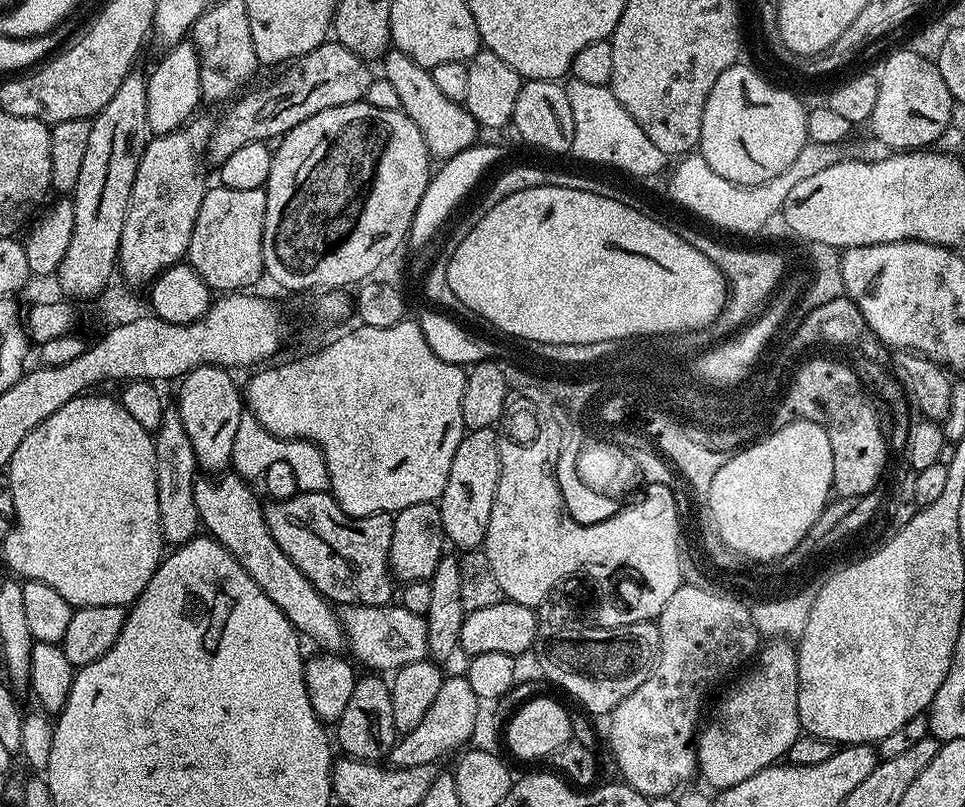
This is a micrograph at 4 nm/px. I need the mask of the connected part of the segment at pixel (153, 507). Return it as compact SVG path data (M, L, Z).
M85 394L75 396L62 410L54 410L46 422L34 426L22 442L18 442L18 450L10 458L6 469L6 479L10 490L14 494L14 510L16 519L13 523L10 534L6 534L6 542L2 545L4 560L13 568L17 577L24 580L37 580L46 582L46 586L54 586L66 602L70 602L73 609L85 608L86 606L121 606L131 605L133 600L137 600L154 570L158 567L165 551L166 543L162 530L159 528L158 512L158 489L155 486L155 442L153 433L147 432L143 426L136 421L120 405L119 399L108 396L92 396L96 394Z

